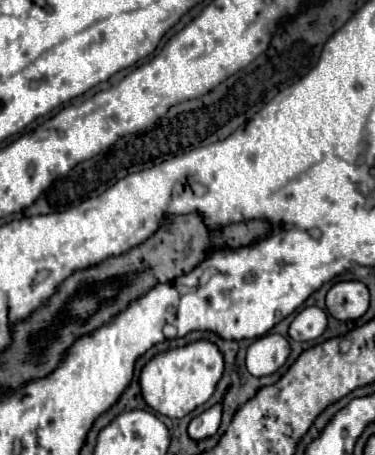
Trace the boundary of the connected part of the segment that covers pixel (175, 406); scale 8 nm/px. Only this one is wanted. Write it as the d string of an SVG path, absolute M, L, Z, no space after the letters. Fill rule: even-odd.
M195 340L181 348L171 348L155 354L139 374L139 386L143 400L159 414L169 418L183 418L197 406L205 404L225 370L223 352L209 340Z

